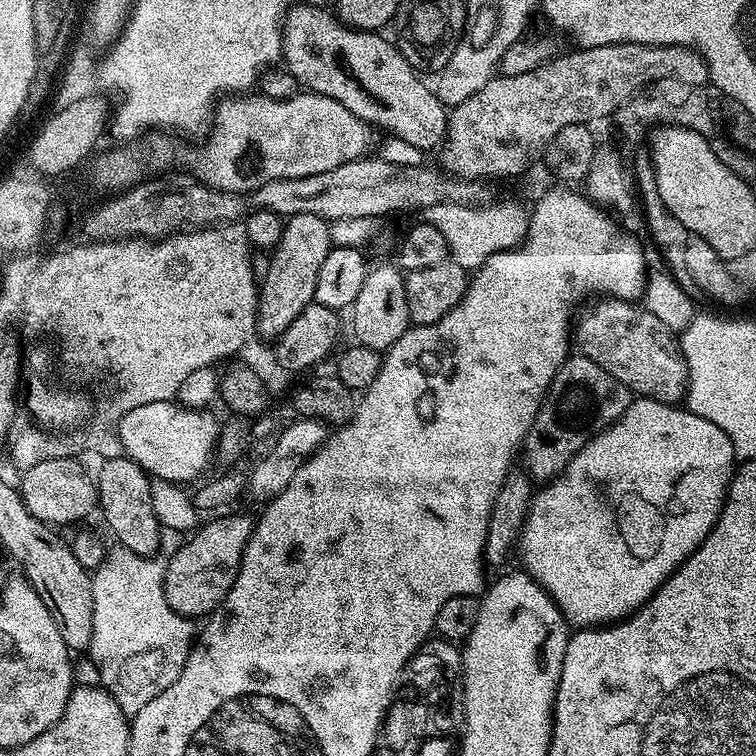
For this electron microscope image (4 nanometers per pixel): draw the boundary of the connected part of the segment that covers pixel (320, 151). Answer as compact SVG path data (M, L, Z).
M300 90L285 100L275 100L263 94L232 94L217 103L210 131L201 143L205 144L192 160L191 175L220 192L251 194L258 186L278 178L306 178L361 159L371 149L368 147L372 144L372 132L370 125L350 114L342 102L317 92Z

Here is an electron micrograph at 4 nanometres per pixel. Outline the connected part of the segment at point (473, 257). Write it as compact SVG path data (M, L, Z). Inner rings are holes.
M500 200L497 204L470 206L442 204L423 209L423 219L446 238L448 255L466 270L479 270L496 252L519 248L528 232L529 211L516 200Z

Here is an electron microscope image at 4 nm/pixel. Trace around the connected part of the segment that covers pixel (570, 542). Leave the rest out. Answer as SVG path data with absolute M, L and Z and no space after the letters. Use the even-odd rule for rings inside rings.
M647 398L633 399L626 411L607 430L599 432L556 479L547 481L541 487L544 489L541 492L539 489L533 495L518 541L523 571L552 595L552 601L560 607L564 619L577 629L607 626L625 620L637 612L675 574L676 569L692 557L694 549L704 544L710 530L718 522L724 508L724 497L728 494L728 485L732 483L732 473L737 467L738 457L730 438L726 438L726 434L722 434L714 422L706 422L706 418L689 412L684 406L663 404Z

